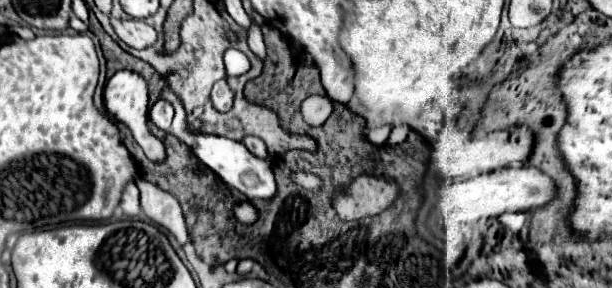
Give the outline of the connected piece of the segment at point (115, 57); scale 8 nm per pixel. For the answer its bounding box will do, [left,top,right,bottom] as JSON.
[89,16,165,84]

